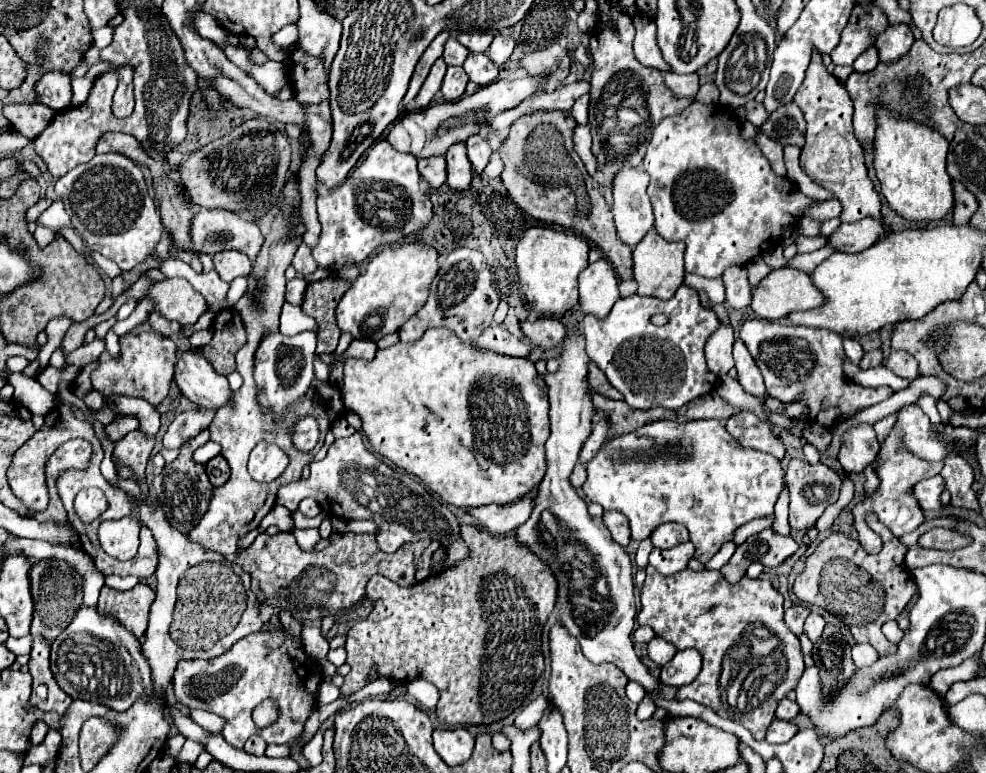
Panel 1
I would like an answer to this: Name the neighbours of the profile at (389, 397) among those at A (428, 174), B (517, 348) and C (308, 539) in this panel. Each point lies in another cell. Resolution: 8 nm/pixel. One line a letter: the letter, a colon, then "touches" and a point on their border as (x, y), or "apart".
A: apart
B: touches (497, 353)
C: apart

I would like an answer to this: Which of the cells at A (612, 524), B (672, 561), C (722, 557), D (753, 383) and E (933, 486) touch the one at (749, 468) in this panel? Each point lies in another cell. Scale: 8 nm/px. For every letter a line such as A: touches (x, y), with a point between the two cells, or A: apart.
A: touches (625, 517)
B: touches (694, 547)
C: touches (717, 551)
D: apart
E: apart

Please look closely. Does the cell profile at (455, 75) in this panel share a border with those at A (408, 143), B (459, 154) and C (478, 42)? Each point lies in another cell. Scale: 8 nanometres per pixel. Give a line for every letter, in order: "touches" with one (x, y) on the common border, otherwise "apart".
A: touches (455, 100)
B: apart
C: apart

